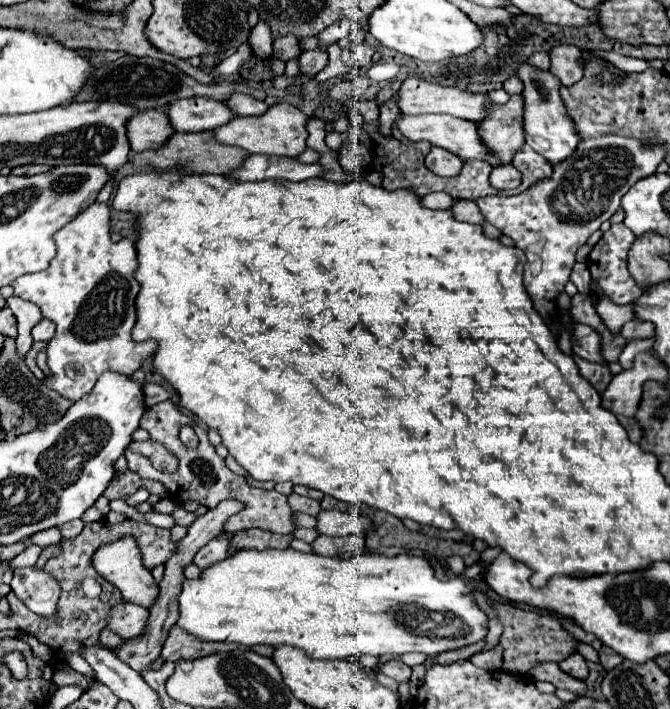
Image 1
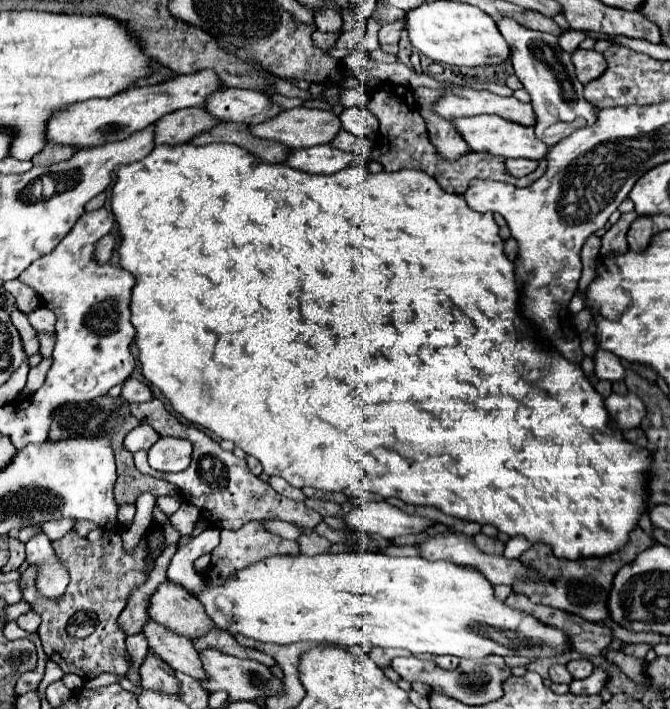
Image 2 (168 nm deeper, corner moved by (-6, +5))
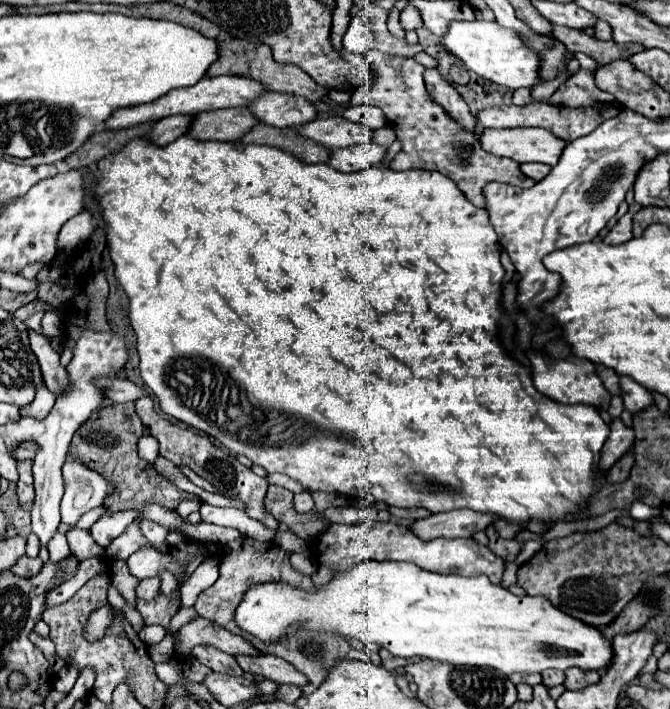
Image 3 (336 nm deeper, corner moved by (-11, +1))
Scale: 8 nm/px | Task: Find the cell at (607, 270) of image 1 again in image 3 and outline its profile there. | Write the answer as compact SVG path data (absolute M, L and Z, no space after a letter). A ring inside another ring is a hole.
M634 201L628 209L628 213L624 217L618 219L618 223L610 229L610 233L604 237L604 243L608 245L618 245L618 243L624 243L624 241L630 241L632 239L632 217L634 213L640 209L640 205Z

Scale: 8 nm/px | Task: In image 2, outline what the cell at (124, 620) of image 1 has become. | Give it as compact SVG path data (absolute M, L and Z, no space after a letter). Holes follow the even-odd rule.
M149 619L143 627L143 635L149 641L149 647L173 669L183 671L191 675L193 679L203 679L203 669L199 661L199 653L193 649L193 641L179 635L171 633L171 629L163 627L161 623L155 623Z

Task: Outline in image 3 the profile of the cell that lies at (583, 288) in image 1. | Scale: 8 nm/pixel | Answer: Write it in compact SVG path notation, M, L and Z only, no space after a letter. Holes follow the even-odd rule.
M620 377L622 385L622 399L624 399L624 409L628 409L632 415L644 411L644 407L650 407L654 403L652 393L634 383L630 377Z

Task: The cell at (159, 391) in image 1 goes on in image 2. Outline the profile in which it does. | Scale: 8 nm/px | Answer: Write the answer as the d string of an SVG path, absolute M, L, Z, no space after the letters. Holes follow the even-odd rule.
M129 377L123 385L121 397L129 403L141 403L141 401L149 401L153 397L153 391L145 383L137 381L135 377Z

